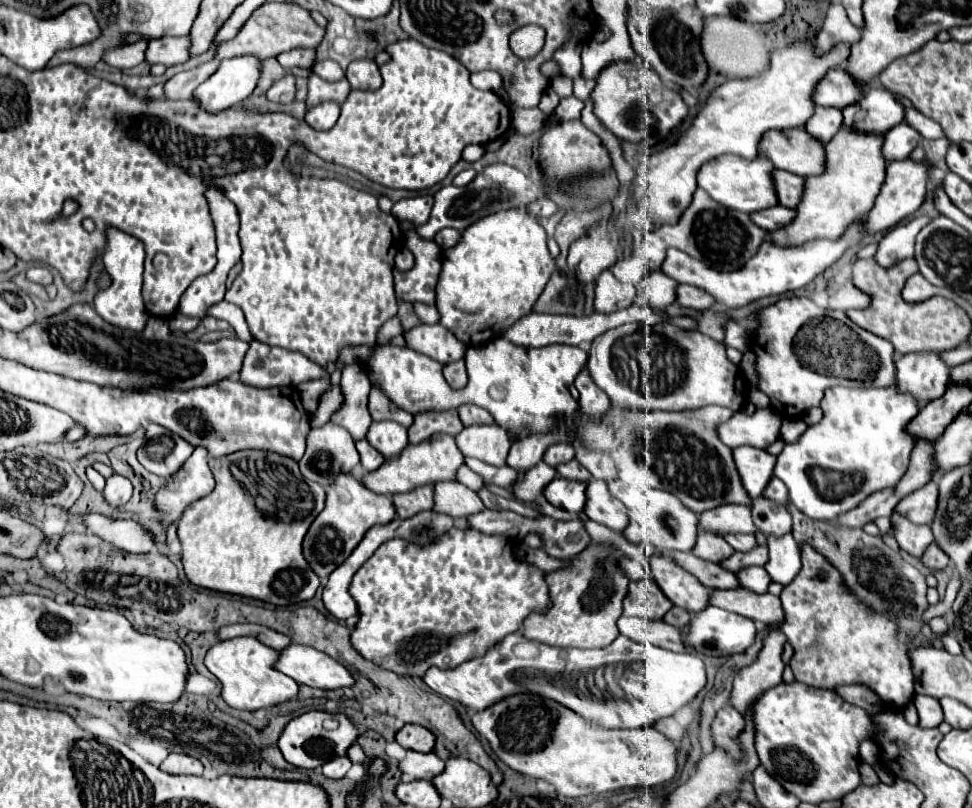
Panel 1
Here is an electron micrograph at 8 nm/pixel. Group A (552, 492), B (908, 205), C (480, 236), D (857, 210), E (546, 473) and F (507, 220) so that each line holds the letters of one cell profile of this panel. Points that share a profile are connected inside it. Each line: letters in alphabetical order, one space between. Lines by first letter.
A
B
C F
D
E

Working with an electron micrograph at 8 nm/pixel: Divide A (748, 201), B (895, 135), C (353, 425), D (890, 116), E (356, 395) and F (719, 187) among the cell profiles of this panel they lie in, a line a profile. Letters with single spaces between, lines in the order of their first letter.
A F
B
C E
D

